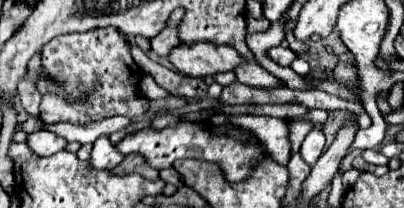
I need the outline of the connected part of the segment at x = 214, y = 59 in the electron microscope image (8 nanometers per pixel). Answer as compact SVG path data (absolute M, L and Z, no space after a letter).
M198 41L192 45L180 43L168 53L168 61L186 77L206 77L232 71L240 61L238 53L228 45Z

